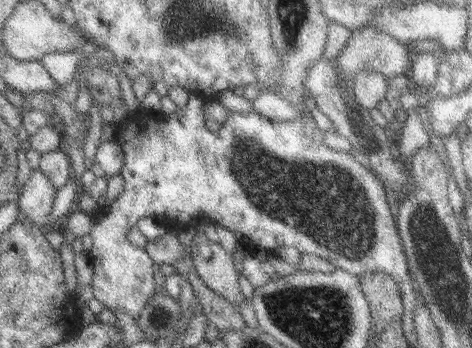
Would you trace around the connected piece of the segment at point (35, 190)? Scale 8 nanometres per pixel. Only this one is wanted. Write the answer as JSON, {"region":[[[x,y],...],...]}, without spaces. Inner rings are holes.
{"region":[[[37,168],[31,169],[28,181],[20,187],[16,200],[19,203],[20,216],[35,223],[39,229],[50,226],[49,215],[56,190],[47,177]]]}

